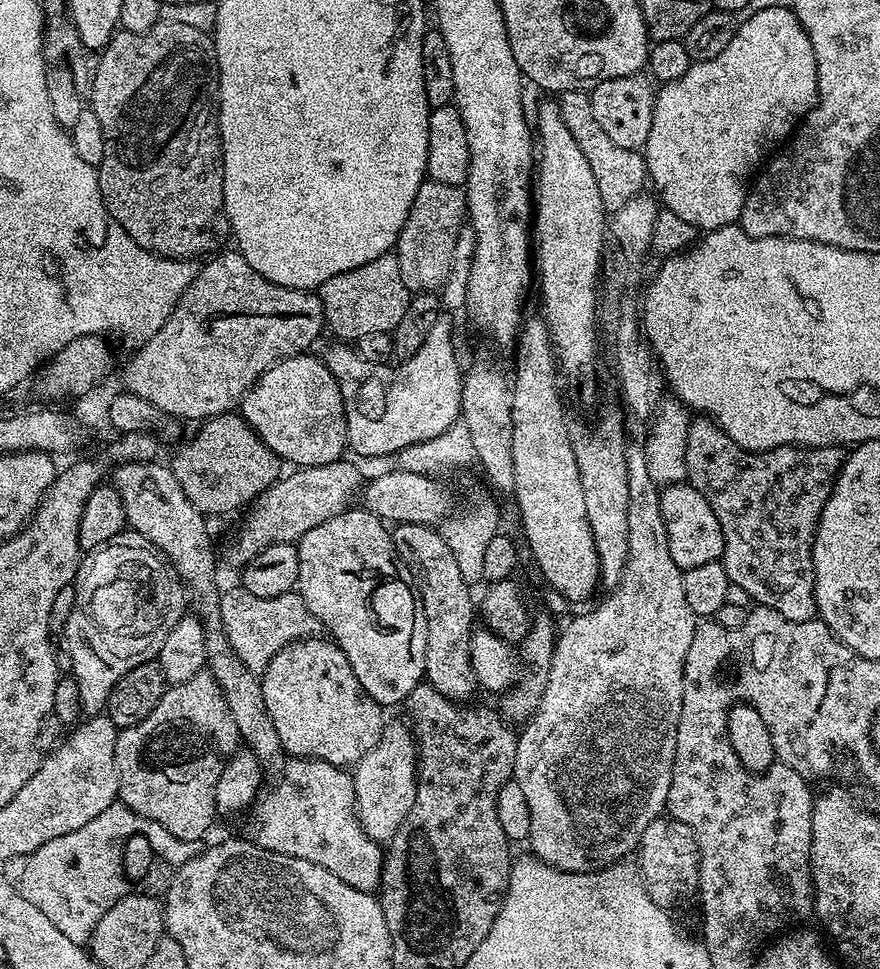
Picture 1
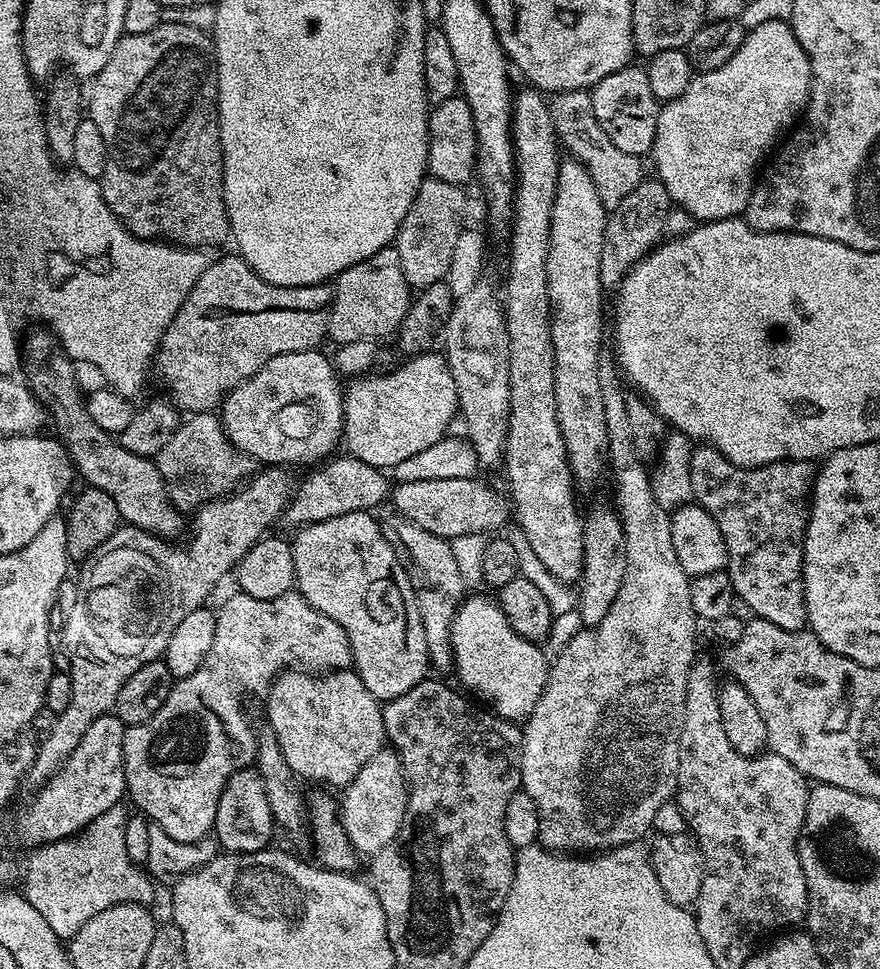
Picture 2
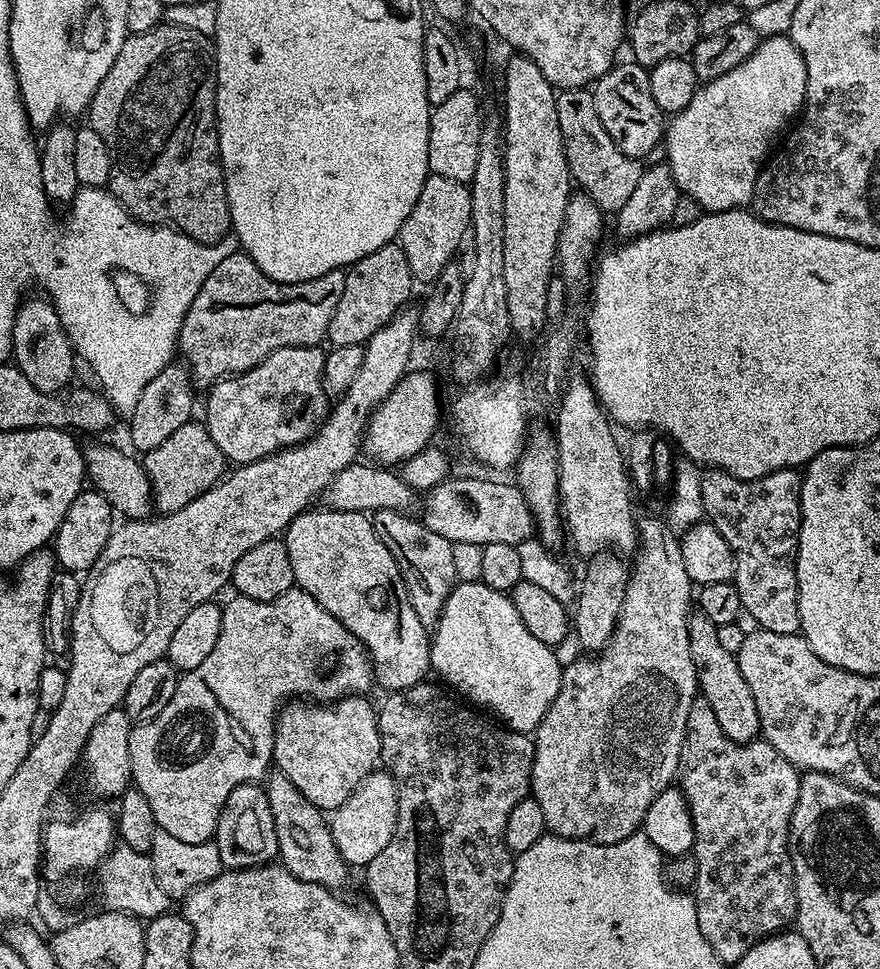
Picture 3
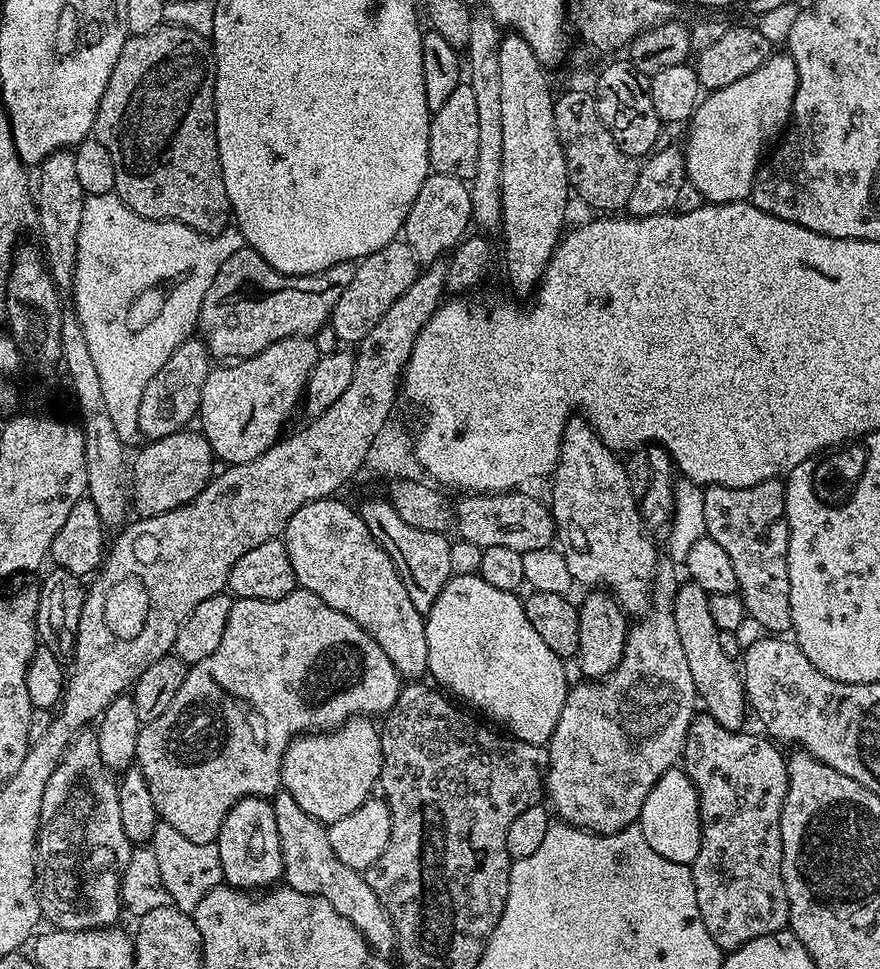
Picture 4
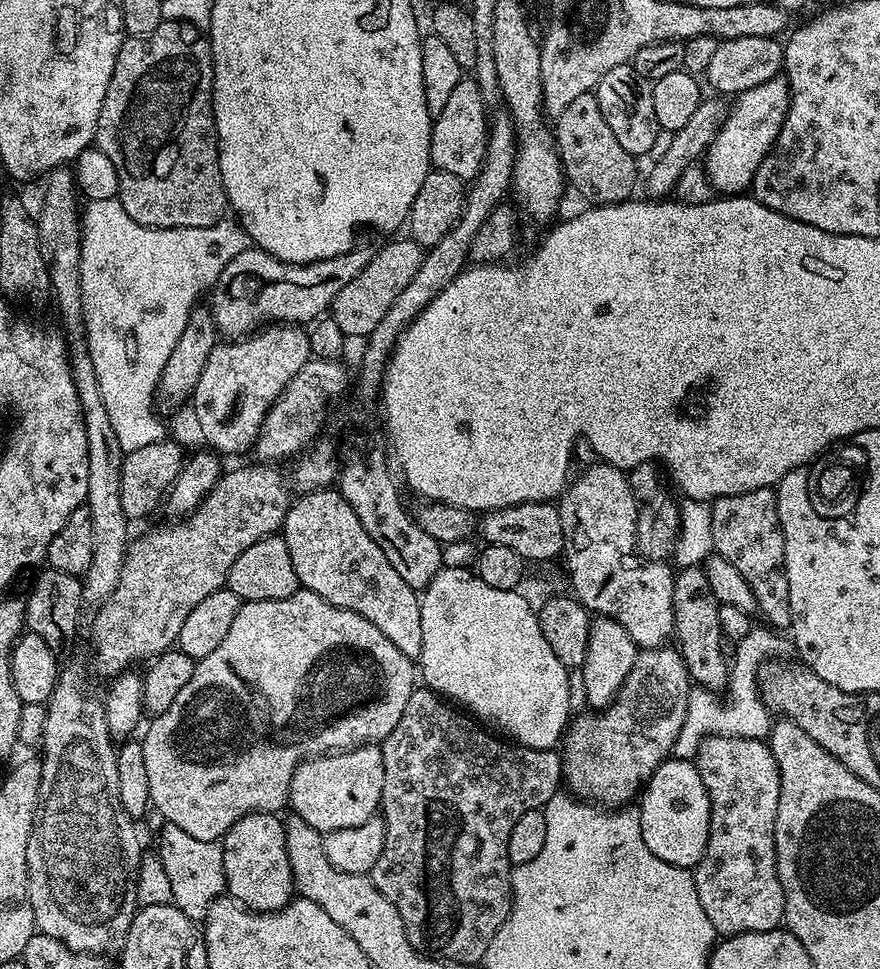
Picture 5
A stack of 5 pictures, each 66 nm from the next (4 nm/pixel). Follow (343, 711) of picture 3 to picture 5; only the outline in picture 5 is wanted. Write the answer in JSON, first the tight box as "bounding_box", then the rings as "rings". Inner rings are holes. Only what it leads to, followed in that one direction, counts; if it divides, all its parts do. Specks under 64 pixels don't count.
{"bounding_box":[288,746,384,834],"rings":[[[361,746],[339,754],[325,754],[304,760],[294,770],[288,804],[291,811],[321,834],[362,826],[380,808],[384,763],[379,747]]]}

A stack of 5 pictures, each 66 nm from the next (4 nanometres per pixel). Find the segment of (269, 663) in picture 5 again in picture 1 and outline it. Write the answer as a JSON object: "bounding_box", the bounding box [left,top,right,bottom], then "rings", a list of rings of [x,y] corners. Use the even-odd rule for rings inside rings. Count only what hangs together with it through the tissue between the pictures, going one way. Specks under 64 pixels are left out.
{"bounding_box":[116,586,321,840],"rings":[[[236,586],[228,593],[224,592],[220,602],[222,622],[230,646],[241,662],[257,674],[263,673],[264,667],[270,658],[274,658],[274,654],[278,654],[278,650],[295,640],[315,637],[321,631],[320,623],[314,614],[310,614],[306,602],[296,590],[278,594],[278,598],[258,598],[244,587]],[[207,670],[184,684],[165,688],[162,698],[146,718],[116,734],[116,765],[120,771],[119,799],[139,816],[154,819],[174,837],[184,840],[204,838],[212,819],[217,819],[214,790],[224,769],[224,761],[237,751],[240,731],[230,714],[218,682]]]}

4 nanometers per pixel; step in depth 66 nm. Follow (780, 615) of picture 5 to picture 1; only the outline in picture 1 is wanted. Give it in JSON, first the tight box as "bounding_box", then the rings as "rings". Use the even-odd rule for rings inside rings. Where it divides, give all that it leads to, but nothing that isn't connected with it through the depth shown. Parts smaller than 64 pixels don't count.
{"bounding_box":[686,418,844,622],"rings":[[[696,418],[686,434],[687,483],[710,502],[724,535],[722,563],[729,581],[749,596],[753,605],[769,608],[790,622],[806,622],[816,616],[812,577],[812,539],[822,510],[832,493],[832,483],[844,465],[843,447],[797,448],[795,444],[765,452],[746,452],[711,418]]]}

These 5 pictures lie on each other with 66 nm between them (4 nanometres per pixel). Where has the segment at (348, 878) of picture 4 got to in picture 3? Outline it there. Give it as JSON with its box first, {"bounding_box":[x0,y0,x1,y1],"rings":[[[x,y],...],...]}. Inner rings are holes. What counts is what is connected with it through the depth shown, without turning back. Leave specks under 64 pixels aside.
{"bounding_box":[266,770,350,890],"rings":[[[278,770],[267,777],[266,791],[270,814],[274,814],[274,834],[278,834],[279,863],[302,882],[314,882],[323,888],[340,890],[348,880],[350,865],[344,861],[342,854],[338,854],[329,817],[314,807],[300,793],[298,786],[294,786],[294,782]]]}

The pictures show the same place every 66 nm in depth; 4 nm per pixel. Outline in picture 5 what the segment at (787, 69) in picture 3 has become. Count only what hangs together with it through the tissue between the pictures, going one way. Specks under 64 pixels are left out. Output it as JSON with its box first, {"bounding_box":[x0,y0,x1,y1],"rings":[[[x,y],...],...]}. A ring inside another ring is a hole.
{"bounding_box":[702,75,788,194],"rings":[[[783,75],[775,76],[768,82],[754,86],[752,90],[740,93],[731,101],[728,114],[724,117],[723,124],[716,131],[716,136],[702,156],[702,167],[708,183],[720,194],[744,194],[752,187],[752,179],[763,162],[765,156],[771,152],[774,142],[784,125],[788,113],[788,82]]]}

